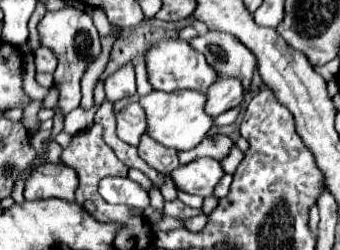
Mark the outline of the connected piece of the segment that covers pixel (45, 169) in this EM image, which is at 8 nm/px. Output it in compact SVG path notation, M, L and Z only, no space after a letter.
M43 163L31 171L25 181L25 199L47 199L57 197L63 201L75 201L79 177L71 167Z

